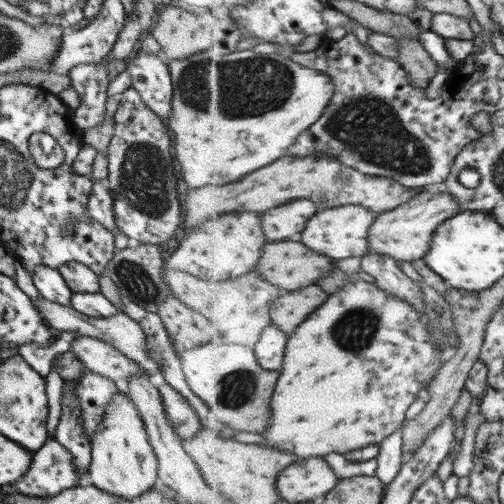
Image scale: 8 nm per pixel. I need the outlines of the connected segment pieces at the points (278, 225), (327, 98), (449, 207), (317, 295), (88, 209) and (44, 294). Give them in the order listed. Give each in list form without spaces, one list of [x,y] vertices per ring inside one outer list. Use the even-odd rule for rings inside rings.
[[[295,199],[285,206],[281,205],[279,208],[272,208],[265,212],[263,224],[265,224],[265,236],[269,236],[269,242],[289,240],[291,236],[303,232],[307,222],[321,210],[311,200]]]
[[[206,45],[199,53],[191,54],[187,58],[167,61],[167,70],[173,92],[171,113],[169,113],[166,128],[171,130],[171,134],[173,134],[173,152],[175,152],[175,158],[179,162],[181,180],[189,186],[189,189],[209,184],[223,186],[235,183],[243,179],[247,174],[251,175],[255,170],[267,167],[267,164],[273,164],[277,159],[289,154],[301,134],[309,130],[309,127],[312,127],[320,119],[320,116],[325,114],[325,109],[331,104],[331,99],[335,94],[335,84],[333,84],[331,76],[325,76],[318,70],[307,68],[295,62],[291,56],[282,53],[261,54],[261,52],[253,52],[252,49],[225,53],[217,46]]]
[[[423,191],[415,195],[409,202],[401,204],[389,212],[384,212],[375,219],[369,229],[368,242],[373,253],[391,256],[397,261],[414,261],[424,259],[431,249],[433,234],[445,220],[458,214],[459,202],[448,191],[431,193]]]
[[[317,284],[287,292],[273,304],[272,322],[291,335],[312,312],[326,304],[328,298],[329,296]]]
[[[105,180],[92,181],[91,194],[87,197],[87,205],[85,205],[85,214],[114,234],[117,230],[114,224],[112,204],[111,194],[105,185]]]
[[[37,266],[30,276],[39,297],[55,302],[60,306],[70,306],[70,295],[72,293],[55,269]]]

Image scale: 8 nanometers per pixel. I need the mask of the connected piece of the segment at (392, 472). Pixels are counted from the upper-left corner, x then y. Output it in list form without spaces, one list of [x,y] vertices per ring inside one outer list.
[[[403,427],[397,429],[391,436],[387,436],[383,442],[379,442],[379,448],[381,448],[381,452],[375,458],[377,460],[375,476],[381,478],[381,482],[385,484],[385,491],[387,491],[387,486],[397,478],[397,474],[402,470],[402,466],[405,463],[405,454],[403,454]]]

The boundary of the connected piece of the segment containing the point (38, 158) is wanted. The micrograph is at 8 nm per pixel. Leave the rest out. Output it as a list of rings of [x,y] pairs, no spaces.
[[[34,132],[28,138],[28,151],[33,162],[42,169],[54,169],[64,159],[64,150],[45,132]]]

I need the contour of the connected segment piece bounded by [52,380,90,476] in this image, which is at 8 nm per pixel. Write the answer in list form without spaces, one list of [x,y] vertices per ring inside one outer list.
[[[69,380],[61,386],[59,400],[61,416],[59,416],[52,438],[67,449],[73,458],[75,472],[79,476],[83,476],[87,472],[90,462],[90,442],[81,430],[81,418],[79,418],[79,410],[77,410],[75,392],[73,392],[75,387],[77,387],[77,382]]]

